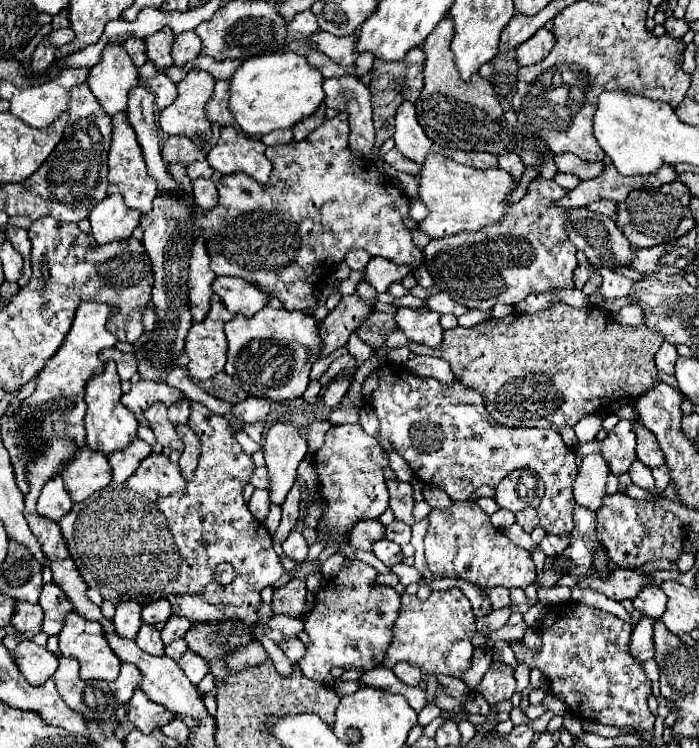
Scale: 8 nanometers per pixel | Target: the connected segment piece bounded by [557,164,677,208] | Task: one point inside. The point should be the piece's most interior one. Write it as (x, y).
(611, 185)

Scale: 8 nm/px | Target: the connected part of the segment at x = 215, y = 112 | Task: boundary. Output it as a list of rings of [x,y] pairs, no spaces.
[[[217,80],[213,100],[207,104],[207,116],[211,122],[219,122],[222,127],[232,126],[241,132],[241,128],[230,112],[227,102],[229,102],[229,80]]]

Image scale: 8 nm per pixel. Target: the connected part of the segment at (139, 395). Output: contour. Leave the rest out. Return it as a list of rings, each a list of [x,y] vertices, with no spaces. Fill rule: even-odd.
[[[141,380],[141,382],[133,384],[133,388],[131,388],[127,394],[123,394],[121,402],[135,414],[135,418],[137,418],[139,422],[145,422],[143,412],[145,412],[151,404],[163,402],[163,404],[171,406],[171,404],[183,400],[183,398],[185,398],[185,396],[183,396],[177,388],[173,388],[173,386],[169,386],[169,384],[165,382]]]

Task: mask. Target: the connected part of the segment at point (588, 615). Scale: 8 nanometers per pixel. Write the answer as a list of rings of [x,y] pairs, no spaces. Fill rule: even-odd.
[[[559,604],[547,608],[539,630],[543,642],[539,654],[533,654],[521,642],[511,642],[511,648],[519,662],[527,662],[529,668],[539,668],[545,674],[553,694],[563,698],[569,710],[609,726],[633,726],[641,732],[653,730],[655,716],[647,706],[651,680],[629,654],[631,624],[591,606]]]

